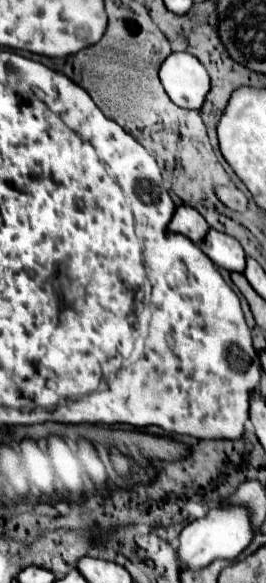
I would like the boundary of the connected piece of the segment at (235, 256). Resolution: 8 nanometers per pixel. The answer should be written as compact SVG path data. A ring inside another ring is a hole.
M211 230L199 246L219 268L229 272L245 272L245 252L233 236Z

